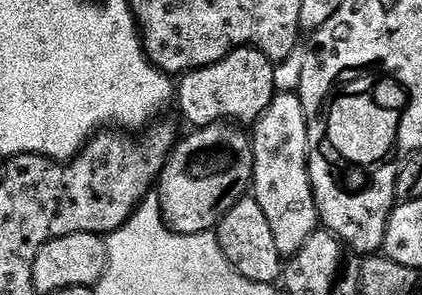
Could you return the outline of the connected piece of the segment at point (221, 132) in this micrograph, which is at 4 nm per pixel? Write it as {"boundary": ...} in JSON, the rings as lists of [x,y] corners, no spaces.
{"boundary":[[[231,120],[211,122],[208,126],[192,129],[188,138],[180,137],[168,154],[167,163],[157,179],[157,197],[163,221],[178,234],[206,234],[214,231],[229,208],[248,197],[255,177],[255,157],[251,147],[252,135],[242,129],[246,130]]]}

